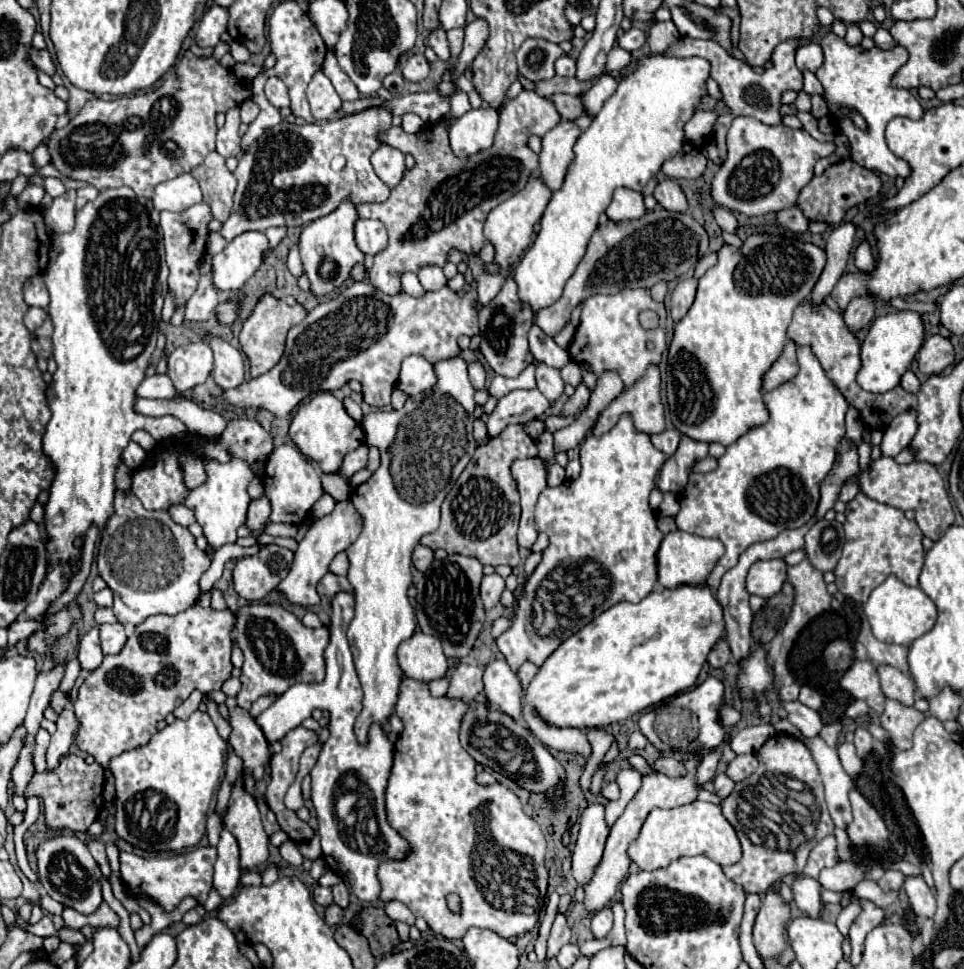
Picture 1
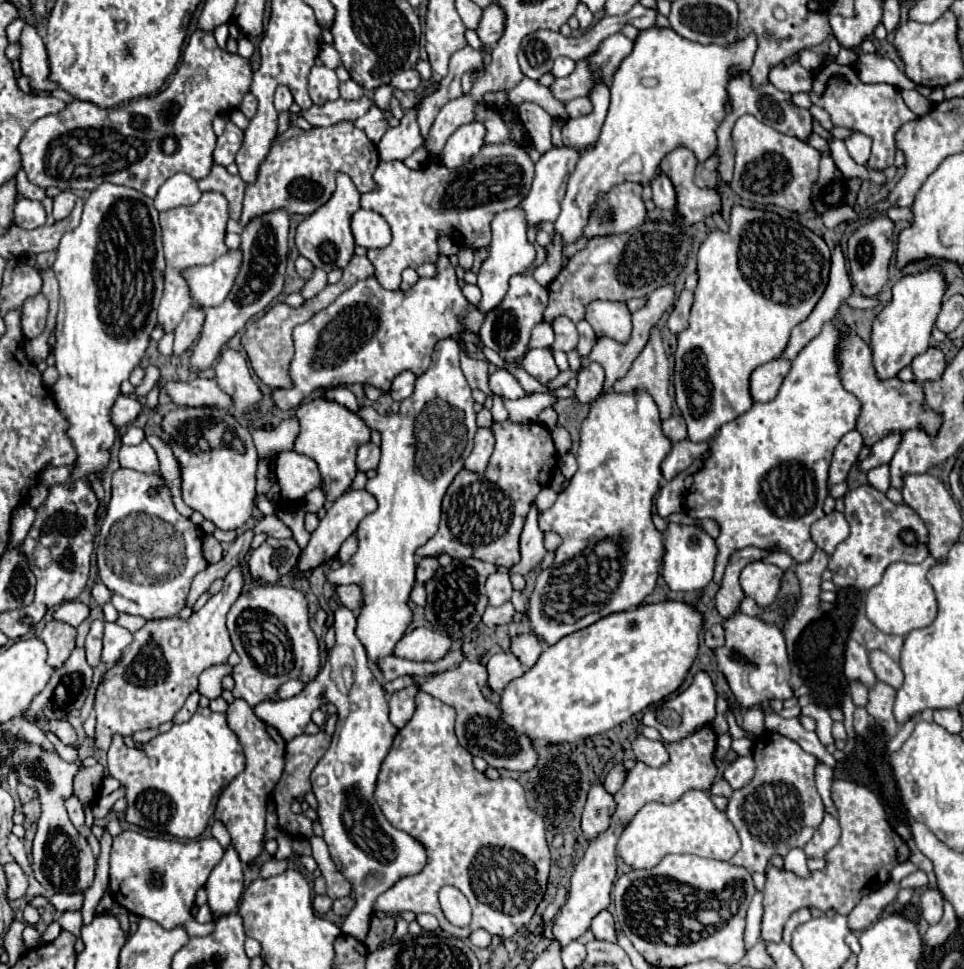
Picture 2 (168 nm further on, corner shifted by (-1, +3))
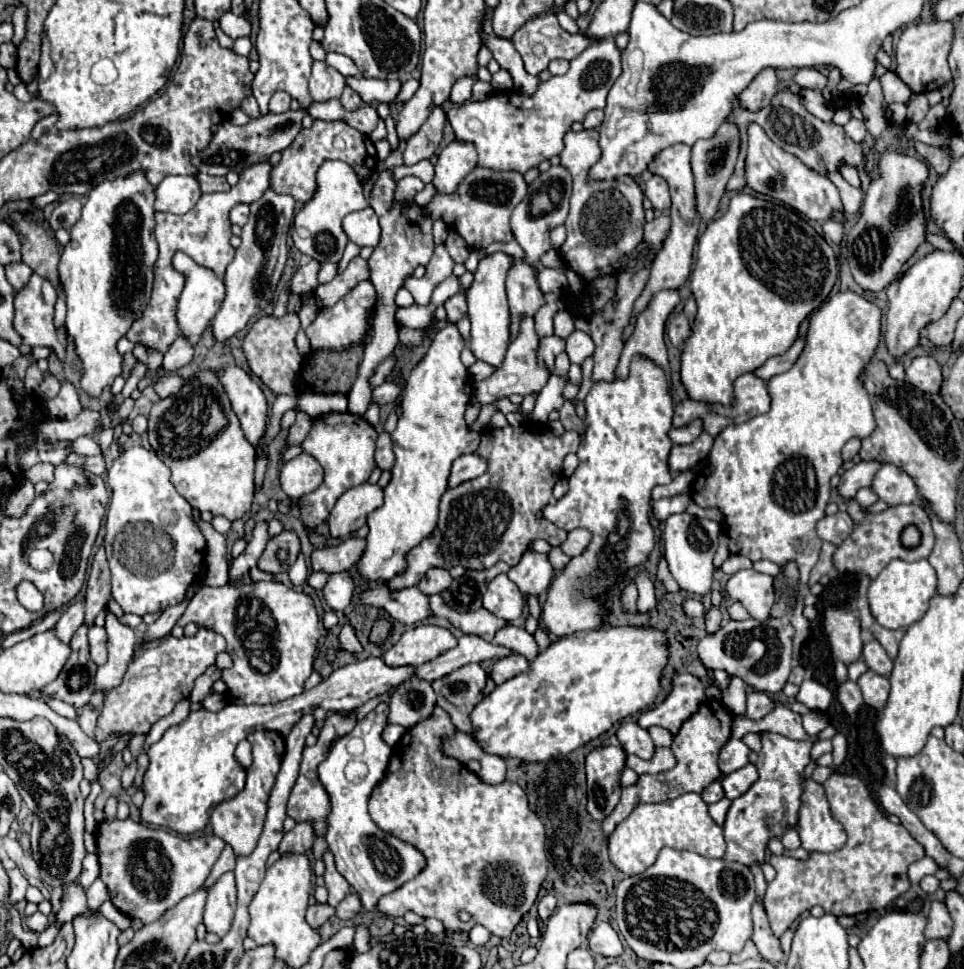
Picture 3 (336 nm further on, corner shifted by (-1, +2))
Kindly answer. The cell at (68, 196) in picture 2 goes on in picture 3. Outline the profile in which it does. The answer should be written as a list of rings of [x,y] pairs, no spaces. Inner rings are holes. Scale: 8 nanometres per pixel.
[[[66,197],[62,201],[58,201],[54,205],[54,211],[52,211],[52,217],[50,217],[50,225],[52,229],[70,229],[78,219],[80,219],[80,213],[82,213],[82,205],[80,201],[76,201],[74,197]]]

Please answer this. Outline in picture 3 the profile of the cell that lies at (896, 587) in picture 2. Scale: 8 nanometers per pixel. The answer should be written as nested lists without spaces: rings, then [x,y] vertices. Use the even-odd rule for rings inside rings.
[[[894,559],[870,583],[868,601],[870,601],[870,611],[874,619],[882,627],[906,629],[924,617],[924,613],[928,611],[928,601],[934,593],[936,593],[936,571],[932,571],[932,565],[926,559],[914,561],[914,563]]]

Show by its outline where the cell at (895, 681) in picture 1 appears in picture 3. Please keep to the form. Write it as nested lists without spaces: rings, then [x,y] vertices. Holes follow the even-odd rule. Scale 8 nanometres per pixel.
[[[876,641],[866,643],[866,645],[864,645],[864,651],[862,651],[862,659],[866,661],[866,665],[868,665],[874,673],[878,673],[878,675],[882,675],[882,677],[890,677],[890,675],[892,675],[894,663],[892,663],[892,659],[888,657],[888,653],[880,647],[880,643],[876,643]]]

